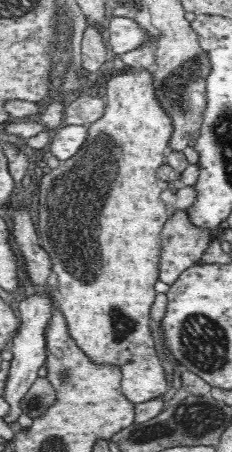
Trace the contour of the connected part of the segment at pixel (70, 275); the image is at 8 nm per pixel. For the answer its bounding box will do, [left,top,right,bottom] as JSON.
[36,68,173,404]

